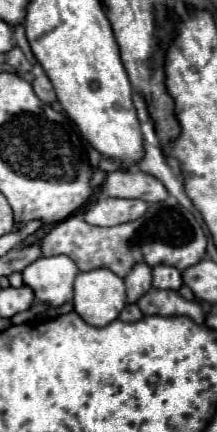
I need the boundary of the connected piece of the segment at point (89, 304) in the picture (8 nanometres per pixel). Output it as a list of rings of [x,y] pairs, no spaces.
[[[95,269],[75,277],[73,309],[93,327],[105,327],[115,321],[125,307],[125,285],[109,269]]]

